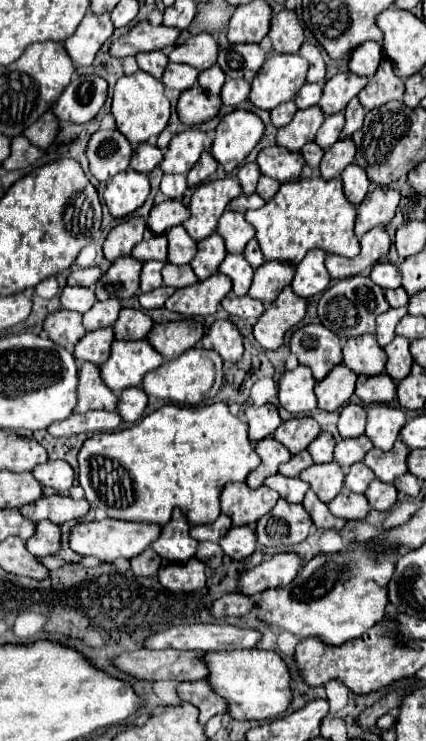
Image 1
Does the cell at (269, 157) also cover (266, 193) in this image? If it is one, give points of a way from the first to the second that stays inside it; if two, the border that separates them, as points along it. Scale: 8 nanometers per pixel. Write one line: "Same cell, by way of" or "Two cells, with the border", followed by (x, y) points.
Two cells, with the border (262, 174), (267, 175), (267, 177), (272, 177), (273, 179), (280, 181), (282, 184)

